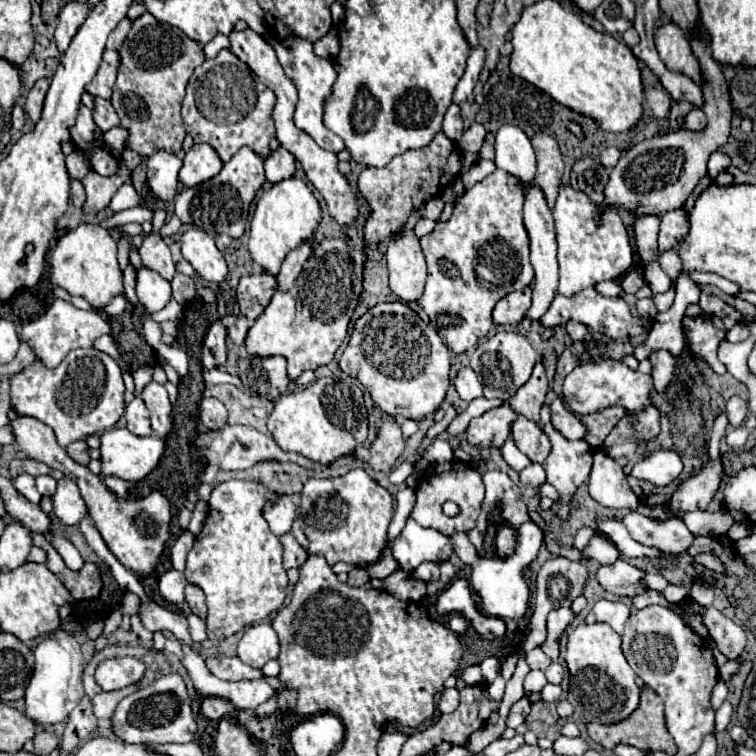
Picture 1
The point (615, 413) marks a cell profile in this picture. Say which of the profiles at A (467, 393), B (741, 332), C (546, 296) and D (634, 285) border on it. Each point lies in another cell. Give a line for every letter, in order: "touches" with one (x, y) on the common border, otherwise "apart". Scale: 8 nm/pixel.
A: apart
B: apart
C: apart
D: apart

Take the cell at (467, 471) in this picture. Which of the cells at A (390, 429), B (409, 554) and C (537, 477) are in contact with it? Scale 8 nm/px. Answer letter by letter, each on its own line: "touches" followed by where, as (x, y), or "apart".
A: apart
B: touches (428, 527)
C: apart

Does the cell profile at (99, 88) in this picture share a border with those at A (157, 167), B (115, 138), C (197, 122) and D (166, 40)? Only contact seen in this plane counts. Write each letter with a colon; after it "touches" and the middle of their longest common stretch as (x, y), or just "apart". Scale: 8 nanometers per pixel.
A: apart
B: apart
C: apart
D: touches (116, 74)

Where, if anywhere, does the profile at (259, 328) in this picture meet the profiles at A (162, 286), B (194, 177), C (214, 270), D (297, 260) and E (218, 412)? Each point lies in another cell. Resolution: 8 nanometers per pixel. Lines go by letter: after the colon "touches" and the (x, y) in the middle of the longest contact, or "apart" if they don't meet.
A: apart
B: apart
C: apart
D: touches (296, 277)
E: apart

